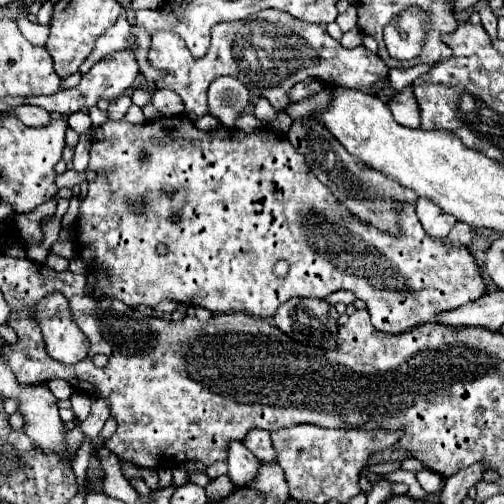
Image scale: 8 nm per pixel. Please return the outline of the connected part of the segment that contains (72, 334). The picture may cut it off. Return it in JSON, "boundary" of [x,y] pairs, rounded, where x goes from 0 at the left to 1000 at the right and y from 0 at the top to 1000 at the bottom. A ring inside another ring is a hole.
{"boundary":[[[121,579],[91,587],[65,611],[65,631],[81,651],[93,702],[121,722],[153,722],[177,698],[177,675],[145,643],[133,595]]]}

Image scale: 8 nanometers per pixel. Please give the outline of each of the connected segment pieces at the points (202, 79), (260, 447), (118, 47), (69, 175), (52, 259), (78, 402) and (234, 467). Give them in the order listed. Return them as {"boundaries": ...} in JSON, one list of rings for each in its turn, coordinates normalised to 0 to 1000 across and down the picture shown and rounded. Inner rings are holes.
{"boundaries":[[[[538,20],[538,32],[542,40],[530,40],[534,32],[506,32],[502,40],[427,48],[419,60],[415,103],[403,115],[387,115],[347,63],[304,63],[296,127],[331,139],[331,151],[312,163],[312,175],[351,183],[367,206],[367,226],[387,242],[415,226],[411,175],[435,151],[462,151],[478,159],[502,190],[530,194],[550,218],[573,206],[569,183],[581,167],[613,151],[649,163],[649,171],[685,171],[732,187],[744,187],[744,163],[768,155],[772,135],[760,131],[760,119],[724,91],[688,99],[661,79],[637,48],[585,40],[581,32],[569,32],[569,24],[554,20]]],[[[498,853],[490,861],[486,885],[518,913],[518,917],[550,917],[550,897],[542,889],[538,865],[530,853]]],[[[244,20],[240,32],[236,32],[236,40],[232,40],[232,48],[220,52],[220,56],[192,79],[188,99],[185,99],[181,111],[157,131],[157,143],[169,147],[192,119],[208,115],[208,111],[220,107],[220,103],[240,103],[244,95],[252,95],[256,75],[260,75],[260,71],[256,71],[256,63],[252,63],[252,28],[248,28],[248,20]]],[[[133,337],[129,345],[113,349],[117,373],[145,373],[149,365],[161,365],[169,357],[173,357],[173,341],[149,341],[149,337]]],[[[97,504],[93,516],[89,516],[89,524],[93,524],[97,532],[113,536],[113,540],[129,540],[129,536],[137,532],[137,516],[129,516],[129,512],[113,508],[113,504]]],[[[145,782],[141,786],[141,802],[145,802],[145,817],[157,833],[169,833],[177,825],[181,813],[181,794],[169,782]]],[[[466,877],[454,889],[450,921],[454,921],[450,944],[458,948],[466,968],[482,968],[494,956],[502,956],[510,948],[510,940],[514,940],[514,925],[518,925],[518,917],[474,877]]]]}

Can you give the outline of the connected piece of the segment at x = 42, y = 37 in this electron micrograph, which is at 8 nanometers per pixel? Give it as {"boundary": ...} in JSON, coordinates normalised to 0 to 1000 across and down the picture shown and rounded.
{"boundary":[[[38,24],[34,32],[34,48],[38,48],[38,60],[46,63],[46,71],[65,87],[65,91],[89,91],[93,83],[93,71],[97,71],[97,56],[93,52],[81,52],[81,48],[62,48],[54,40],[54,24]]]}

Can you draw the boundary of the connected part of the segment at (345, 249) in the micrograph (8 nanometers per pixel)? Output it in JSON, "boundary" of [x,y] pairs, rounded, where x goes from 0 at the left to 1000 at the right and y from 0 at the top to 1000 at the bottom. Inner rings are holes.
{"boundary":[[[359,226],[359,230],[339,230],[339,234],[312,234],[304,242],[292,246],[260,246],[248,238],[236,242],[208,242],[204,246],[204,274],[188,278],[181,286],[181,317],[177,317],[177,337],[192,341],[192,353],[173,361],[177,365],[177,381],[173,389],[161,397],[157,409],[157,444],[153,444],[153,460],[149,460],[149,492],[157,500],[157,508],[165,508],[165,516],[177,524],[181,540],[192,540],[192,563],[188,563],[188,587],[236,587],[236,595],[244,595],[252,607],[308,607],[319,595],[343,595],[343,599],[359,599],[359,603],[379,603],[379,607],[403,607],[411,615],[419,615],[423,623],[442,623],[442,619],[486,619],[510,631],[538,631],[550,611],[569,599],[573,591],[633,591],[641,595],[645,587],[653,587],[657,579],[669,575],[692,575],[700,579],[712,595],[720,595],[728,603],[732,623],[740,627],[740,647],[752,659],[764,663],[800,663],[808,655],[819,655],[835,643],[867,643],[867,623],[871,619],[887,619],[887,615],[903,615],[927,599],[938,599],[946,591],[954,591],[966,579],[958,544],[950,524],[942,520],[938,504],[931,500],[927,488],[919,484],[899,484],[887,472],[855,472],[827,425],[823,425],[823,409],[800,405],[792,409],[792,440],[796,440],[796,468],[780,472],[768,468],[764,460],[752,460],[748,452],[736,452],[732,444],[720,444],[708,429],[700,429],[696,421],[688,421],[688,413],[681,413],[681,405],[673,405],[653,373],[645,373],[645,365],[637,365],[617,333],[609,329],[605,313],[597,313],[593,302],[585,302],[585,294],[577,294],[577,282],[565,274],[565,266],[550,266],[546,258],[514,258],[506,266],[486,266],[474,262],[466,254],[431,254],[423,262],[403,262],[391,258],[383,250],[383,242]],[[260,401],[288,401],[292,405],[292,421],[284,425],[268,425],[260,417]],[[343,429],[355,429],[355,440],[343,440]],[[327,484],[331,488],[331,504],[315,504],[312,488]],[[565,516],[573,524],[573,544],[569,552],[554,552],[542,540],[542,528]]]}

